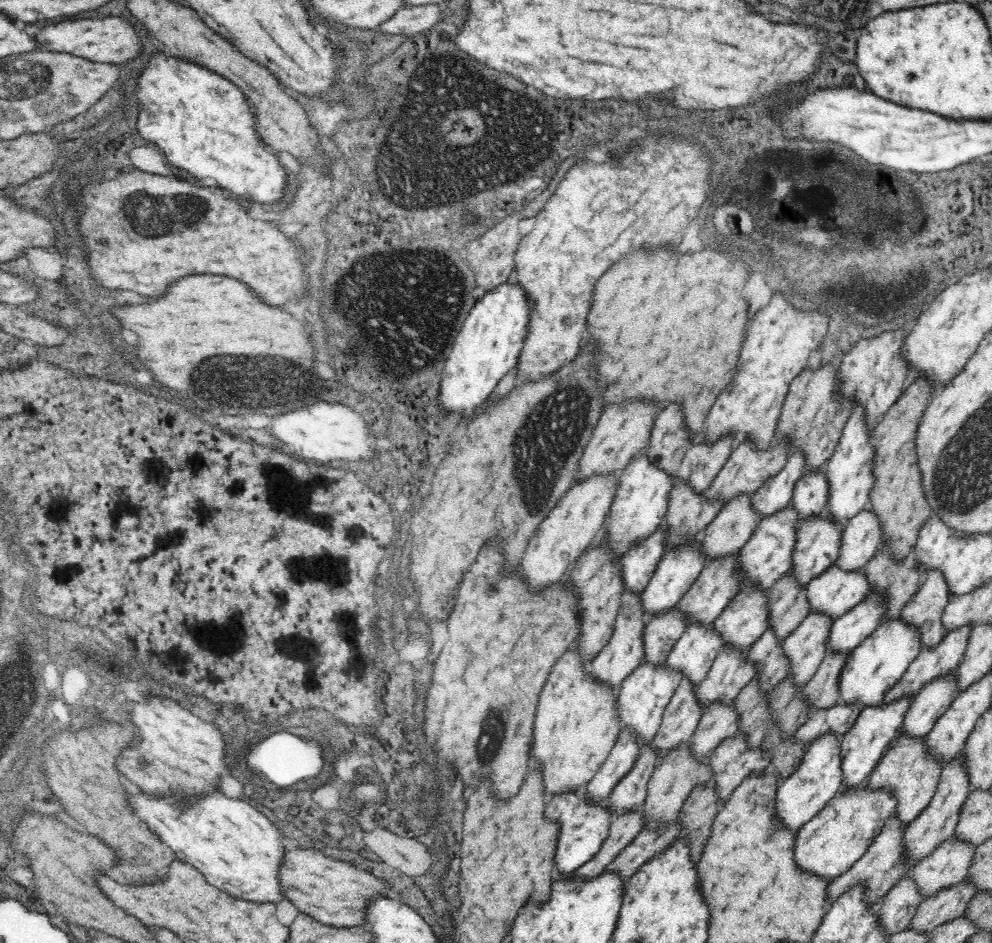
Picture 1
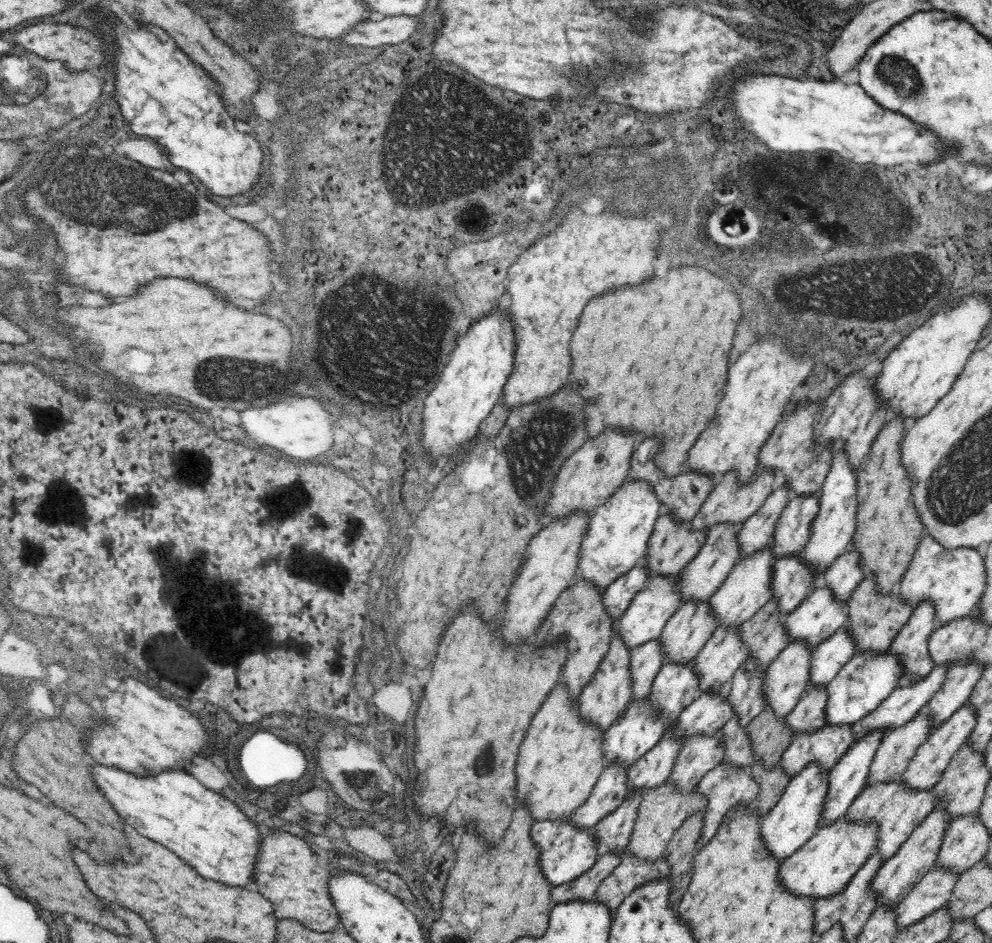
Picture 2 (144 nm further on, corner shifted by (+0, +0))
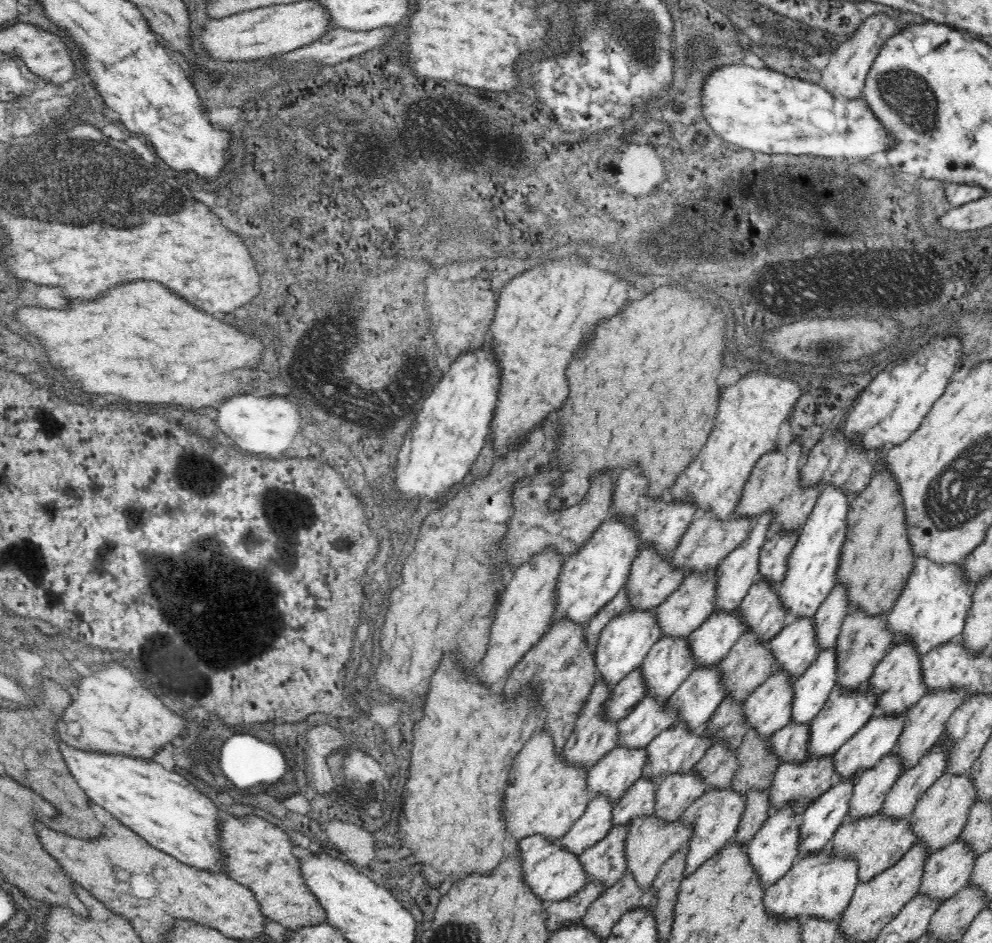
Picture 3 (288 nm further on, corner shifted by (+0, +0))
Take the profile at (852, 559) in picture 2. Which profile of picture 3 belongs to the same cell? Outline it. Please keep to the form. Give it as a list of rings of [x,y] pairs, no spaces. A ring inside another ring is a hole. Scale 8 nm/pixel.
[[[838,580],[836,586],[832,588],[832,592],[828,594],[828,598],[820,604],[818,612],[814,614],[816,636],[818,636],[822,650],[838,644],[842,622],[848,616],[850,606],[852,606],[852,602],[848,596],[848,588],[844,586],[844,582]]]

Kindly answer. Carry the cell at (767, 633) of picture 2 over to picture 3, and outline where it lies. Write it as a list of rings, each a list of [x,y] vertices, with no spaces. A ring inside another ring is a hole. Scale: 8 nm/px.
[[[748,628],[722,660],[726,692],[732,692],[738,700],[746,702],[748,696],[772,676],[774,666],[776,654],[772,654],[770,642],[764,642],[756,630]]]

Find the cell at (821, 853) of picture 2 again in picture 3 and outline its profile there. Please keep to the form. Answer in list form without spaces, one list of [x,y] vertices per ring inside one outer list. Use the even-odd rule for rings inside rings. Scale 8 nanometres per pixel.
[[[824,846],[816,852],[808,852],[796,860],[796,864],[780,876],[774,884],[766,888],[764,904],[768,904],[770,912],[782,914],[786,918],[800,916],[800,922],[808,916],[822,916],[826,920],[840,918],[844,910],[850,906],[856,888],[860,884],[860,860],[856,854],[838,852],[830,846]]]

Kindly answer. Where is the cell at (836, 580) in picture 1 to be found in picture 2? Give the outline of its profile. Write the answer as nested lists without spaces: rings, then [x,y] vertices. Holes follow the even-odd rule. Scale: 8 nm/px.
[[[818,584],[784,622],[784,626],[788,626],[790,640],[802,638],[812,648],[816,648],[820,642],[828,640],[828,636],[832,636],[838,628],[852,624],[848,604],[850,598],[842,602],[828,586]]]

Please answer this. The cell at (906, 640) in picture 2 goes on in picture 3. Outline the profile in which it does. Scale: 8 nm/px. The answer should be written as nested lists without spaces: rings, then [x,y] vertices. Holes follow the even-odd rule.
[[[902,638],[898,640],[888,654],[882,658],[882,662],[876,666],[874,676],[870,678],[870,682],[878,688],[880,700],[878,700],[878,712],[880,714],[900,714],[906,708],[914,708],[918,704],[918,700],[928,692],[928,684],[926,678],[922,674],[922,656],[918,646],[914,644],[912,638]]]

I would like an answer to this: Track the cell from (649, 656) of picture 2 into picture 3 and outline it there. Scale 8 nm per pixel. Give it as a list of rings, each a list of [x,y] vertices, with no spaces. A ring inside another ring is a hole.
[[[640,666],[614,686],[612,696],[606,704],[606,714],[612,720],[624,720],[646,698],[646,694],[648,694],[646,678],[644,678],[644,670]]]

